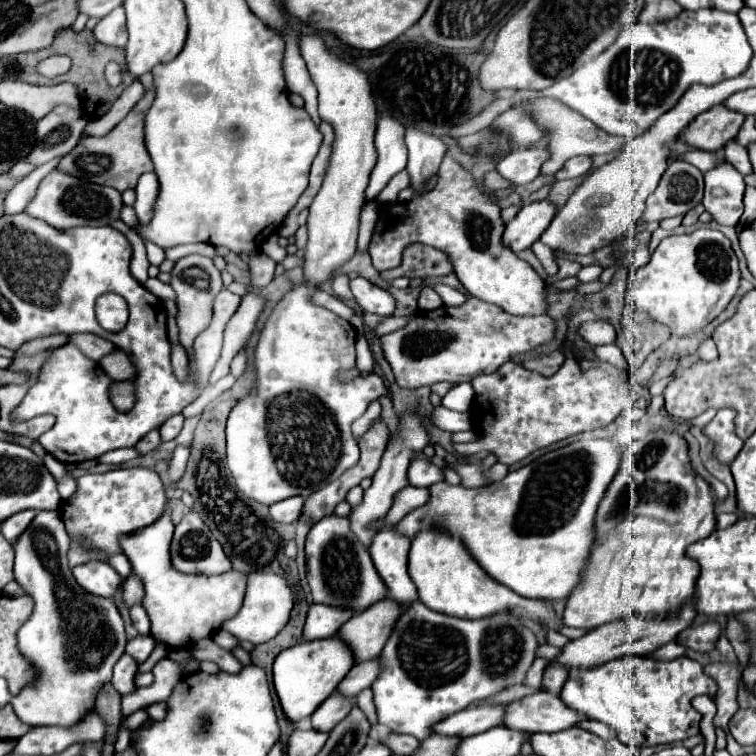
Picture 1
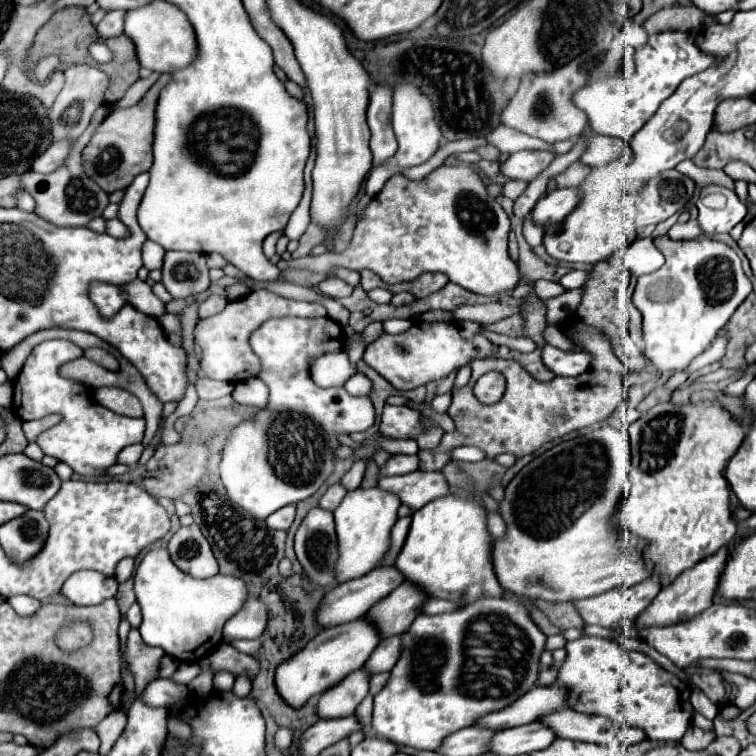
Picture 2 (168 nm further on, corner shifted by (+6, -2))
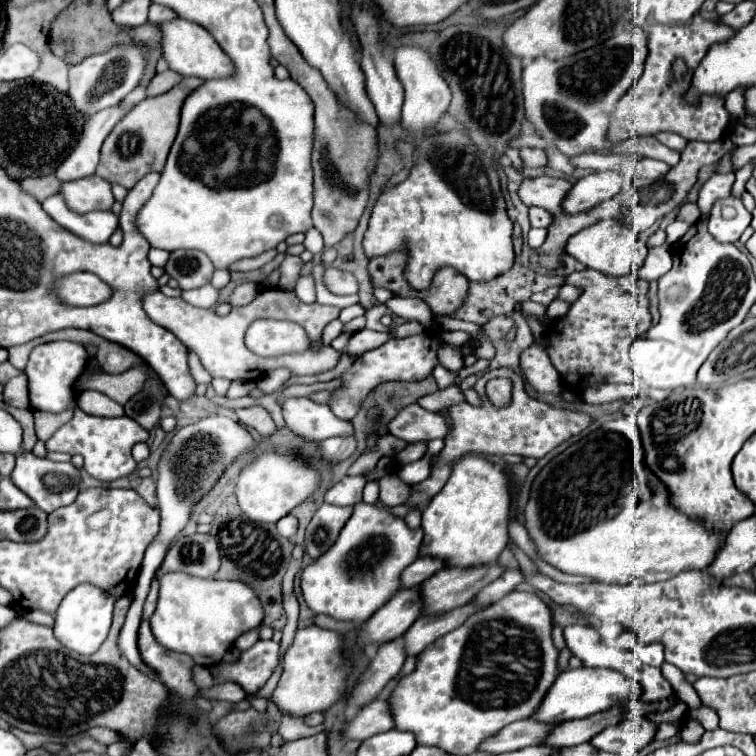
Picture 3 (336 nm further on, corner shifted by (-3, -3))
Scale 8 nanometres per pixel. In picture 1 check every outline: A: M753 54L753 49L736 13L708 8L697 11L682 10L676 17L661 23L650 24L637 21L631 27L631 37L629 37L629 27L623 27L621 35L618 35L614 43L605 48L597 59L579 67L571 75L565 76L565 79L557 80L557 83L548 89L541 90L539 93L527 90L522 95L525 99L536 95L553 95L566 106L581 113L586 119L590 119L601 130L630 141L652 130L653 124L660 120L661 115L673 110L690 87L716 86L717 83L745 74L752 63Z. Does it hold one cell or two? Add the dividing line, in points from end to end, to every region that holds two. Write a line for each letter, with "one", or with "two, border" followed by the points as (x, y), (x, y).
A: one

